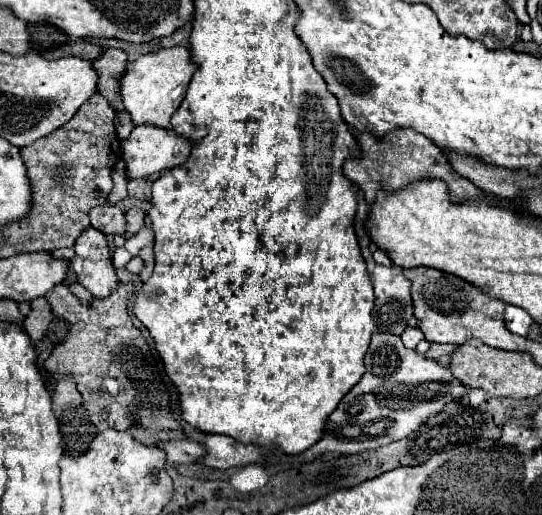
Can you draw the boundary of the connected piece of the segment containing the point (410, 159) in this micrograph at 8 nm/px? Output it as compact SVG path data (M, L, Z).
M408 128L392 130L392 132L384 134L384 138L376 138L372 132L354 130L354 136L356 136L356 144L360 148L360 156L348 158L342 166L342 172L352 184L356 184L364 192L368 206L374 202L378 190L392 192L400 186L406 186L408 182L424 180L424 178L442 178L448 184L454 198L468 198L468 196L482 198L484 196L482 192L478 192L478 188L474 184L470 184L466 178L460 178L452 170L452 166L448 166L444 152L440 148L432 146L432 142L428 138L424 138L422 134L416 134L414 130L408 130Z

